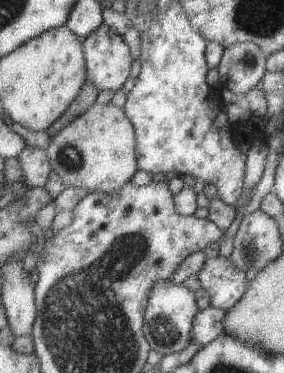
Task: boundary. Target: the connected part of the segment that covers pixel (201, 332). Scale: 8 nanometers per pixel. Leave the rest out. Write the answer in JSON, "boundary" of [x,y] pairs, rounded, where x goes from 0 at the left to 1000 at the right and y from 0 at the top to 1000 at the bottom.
{"boundary":[[[736,820],[697,831],[673,863],[669,912],[704,933],[725,928],[785,890],[782,861],[792,834]]]}

